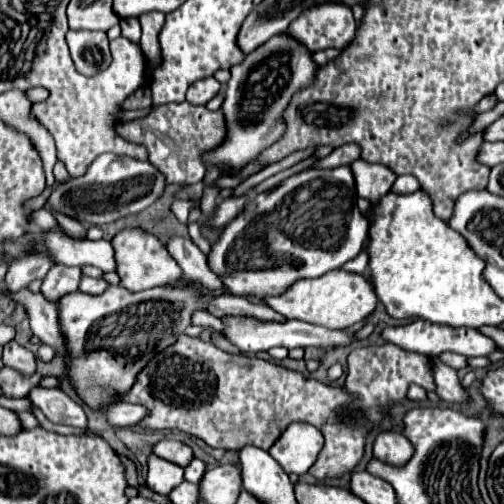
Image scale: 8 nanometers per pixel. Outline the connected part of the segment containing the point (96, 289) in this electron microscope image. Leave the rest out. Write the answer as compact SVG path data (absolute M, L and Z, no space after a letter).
M85 276L79 286L79 290L89 292L89 294L101 294L105 288L109 288L107 280L97 280L97 278L89 278L89 276Z

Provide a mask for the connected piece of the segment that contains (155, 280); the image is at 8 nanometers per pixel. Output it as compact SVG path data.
M123 230L111 240L115 248L115 258L117 258L117 274L121 276L121 286L127 288L129 292L139 292L147 290L153 286L165 286L177 282L183 272L179 264L169 256L167 248L151 234L145 234L141 230Z

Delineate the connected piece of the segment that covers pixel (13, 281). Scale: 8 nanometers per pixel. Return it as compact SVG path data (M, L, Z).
M39 248L33 252L33 256L25 256L21 260L15 260L5 276L5 288L7 292L19 292L21 288L27 288L33 280L43 280L43 276L51 268L51 260L47 254L43 254Z

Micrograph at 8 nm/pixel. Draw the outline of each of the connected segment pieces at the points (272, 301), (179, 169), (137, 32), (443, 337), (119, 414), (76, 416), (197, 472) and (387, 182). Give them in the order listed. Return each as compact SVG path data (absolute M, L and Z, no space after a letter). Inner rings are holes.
M333 270L313 280L297 280L297 284L289 288L289 292L283 292L281 296L267 296L265 304L287 318L325 326L329 330L343 330L369 316L375 310L377 296L369 280L363 278L361 274L347 270Z
M171 102L153 108L153 112L145 118L131 120L125 124L121 122L117 126L117 132L129 142L143 144L149 150L149 162L167 176L169 184L197 184L203 180L205 174L201 152L221 144L225 136L225 124L221 110L209 112L205 106L193 106L189 102Z
M131 16L131 18L121 18L121 32L125 38L133 40L133 42L139 42L141 38L141 26L139 26L139 18L137 16Z
M415 320L405 326L395 326L395 328L385 328L383 332L383 338L393 342L393 344L399 344L403 350L409 350L409 352L421 352L425 356L439 356L441 352L449 350L449 352L457 352L457 354L463 354L467 358L475 358L475 356L489 356L491 352L497 350L497 344L481 334L479 330L473 330L473 328L452 328L445 326L445 324L434 324L427 322L427 320Z
M117 402L117 404L109 404L109 408L105 408L105 418L111 426L135 426L145 416L147 416L147 410L139 404Z
M33 386L29 398L53 424L87 428L87 416L83 408L73 398L69 398L63 390Z
M195 458L195 460L185 468L185 480L187 480L187 482L193 482L193 484L199 484L199 482L201 482L201 476L205 474L205 470L207 470L205 462Z
M355 160L351 170L355 176L357 194L371 204L377 204L377 200L381 200L381 196L385 196L397 180L397 174L385 168L385 164L367 164L363 160Z

